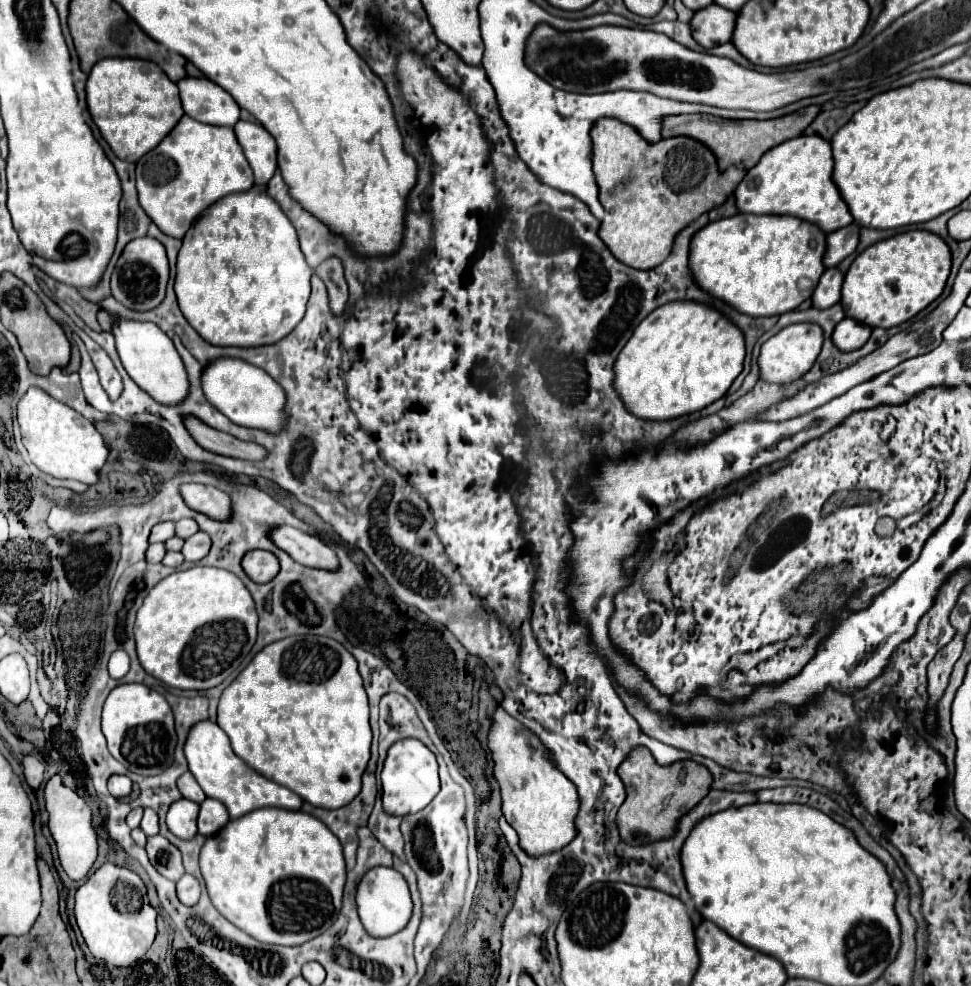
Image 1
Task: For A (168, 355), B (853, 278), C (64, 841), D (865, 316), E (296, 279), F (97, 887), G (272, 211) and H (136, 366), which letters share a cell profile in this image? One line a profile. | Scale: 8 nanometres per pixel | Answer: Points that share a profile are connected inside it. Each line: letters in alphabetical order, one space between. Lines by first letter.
A H
B D
C
E G
F

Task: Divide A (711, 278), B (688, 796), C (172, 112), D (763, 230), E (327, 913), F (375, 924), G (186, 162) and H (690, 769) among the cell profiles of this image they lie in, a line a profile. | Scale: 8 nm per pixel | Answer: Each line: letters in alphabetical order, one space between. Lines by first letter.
A D
B H
C
E
F
G

